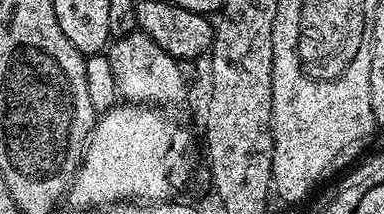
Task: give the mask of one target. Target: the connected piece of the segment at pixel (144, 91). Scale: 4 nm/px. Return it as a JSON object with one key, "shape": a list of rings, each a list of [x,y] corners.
{"shape":[[[140,30],[128,37],[114,39],[108,47],[112,77],[116,77],[119,96],[130,105],[166,105],[182,103],[186,99],[186,79],[182,76],[183,64],[173,59],[156,41]]]}

